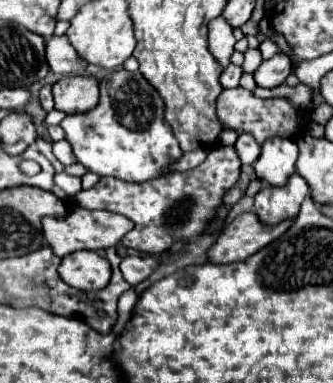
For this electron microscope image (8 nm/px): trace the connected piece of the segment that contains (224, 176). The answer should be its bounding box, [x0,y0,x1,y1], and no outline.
[74,146,240,254]

